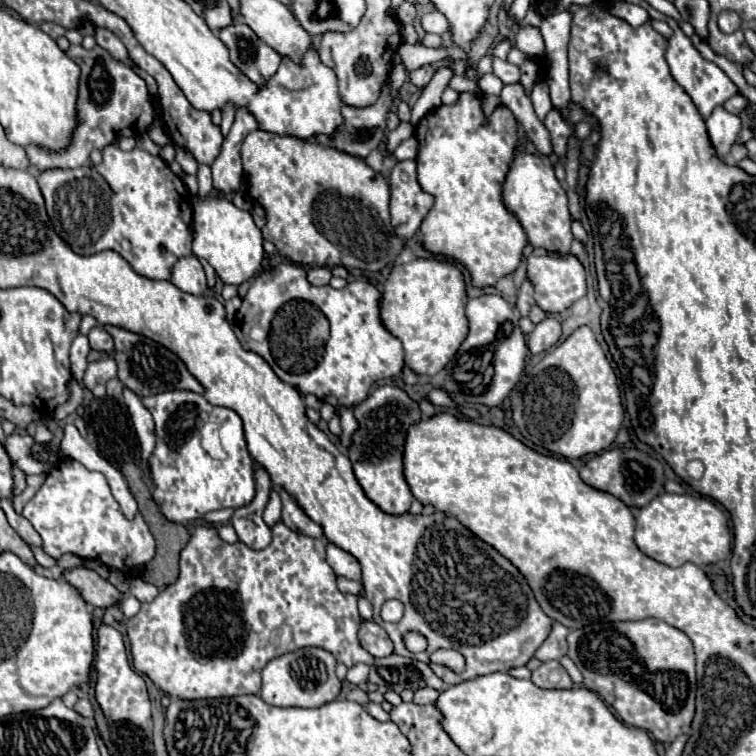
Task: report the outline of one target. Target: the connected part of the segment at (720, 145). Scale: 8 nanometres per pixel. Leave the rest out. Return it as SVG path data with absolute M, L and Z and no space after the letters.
M717 107L705 119L705 125L707 125L709 141L711 141L717 157L725 157L741 131L741 119L733 113L727 113L723 107Z

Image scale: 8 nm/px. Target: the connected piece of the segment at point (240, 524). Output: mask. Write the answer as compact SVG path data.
M253 463L253 471L255 471L257 495L249 505L235 509L231 523L239 535L239 541L243 541L247 547L259 551L271 543L271 529L261 519L263 509L271 495L271 479L269 479L269 473L259 463Z

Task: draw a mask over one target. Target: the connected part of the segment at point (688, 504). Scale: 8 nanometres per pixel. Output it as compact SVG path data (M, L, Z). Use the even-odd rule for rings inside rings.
M659 493L635 517L635 543L647 557L669 567L683 563L709 565L731 553L731 533L723 511L711 499L699 495Z

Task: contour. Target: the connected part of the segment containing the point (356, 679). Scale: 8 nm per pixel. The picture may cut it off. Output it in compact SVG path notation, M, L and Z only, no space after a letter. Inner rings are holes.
M357 663L357 665L349 667L345 679L347 679L349 683L353 683L353 685L361 685L361 683L367 681L367 675L369 675L369 665L365 665L365 663Z

